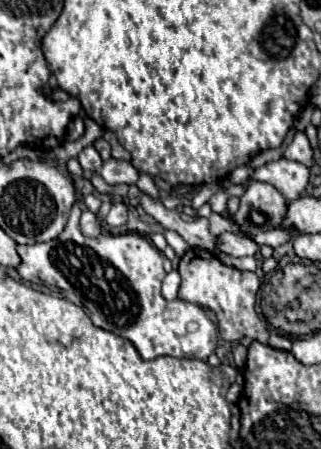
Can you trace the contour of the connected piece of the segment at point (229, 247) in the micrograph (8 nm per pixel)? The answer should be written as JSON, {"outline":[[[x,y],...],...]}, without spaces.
{"outline":[[[223,232],[217,236],[217,248],[225,254],[231,254],[231,256],[255,256],[255,252],[259,250],[259,246],[249,240],[249,238],[241,238],[237,234],[231,234],[231,232]]]}

